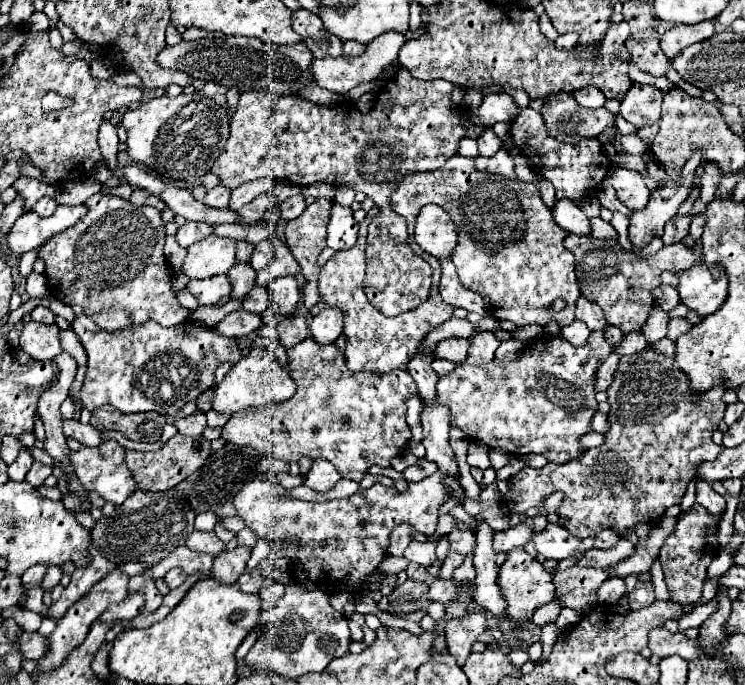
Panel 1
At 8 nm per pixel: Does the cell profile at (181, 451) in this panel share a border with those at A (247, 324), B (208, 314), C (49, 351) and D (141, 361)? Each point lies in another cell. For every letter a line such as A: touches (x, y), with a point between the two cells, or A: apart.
A: apart
B: apart
C: apart
D: apart

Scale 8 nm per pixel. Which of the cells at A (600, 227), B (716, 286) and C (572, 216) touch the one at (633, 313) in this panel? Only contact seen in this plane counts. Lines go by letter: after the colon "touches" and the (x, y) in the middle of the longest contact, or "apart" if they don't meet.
A: touches (602, 238)
B: touches (690, 267)
C: touches (578, 233)

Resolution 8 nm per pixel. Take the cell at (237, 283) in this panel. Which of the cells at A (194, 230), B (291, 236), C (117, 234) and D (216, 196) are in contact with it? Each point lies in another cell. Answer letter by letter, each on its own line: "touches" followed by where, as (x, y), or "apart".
A: apart
B: apart
C: apart
D: apart

